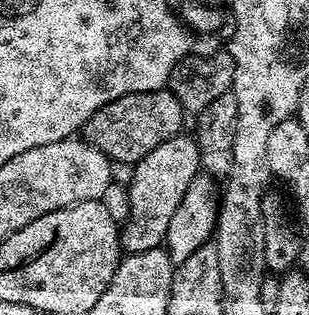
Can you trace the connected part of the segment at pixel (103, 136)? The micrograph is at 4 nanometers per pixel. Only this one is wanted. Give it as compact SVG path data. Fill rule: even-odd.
M167 87L159 88L157 92L139 92L126 94L93 114L82 129L83 139L93 144L102 154L115 163L135 166L139 160L146 158L154 146L162 146L172 136L181 131L186 113L184 108L169 92Z

